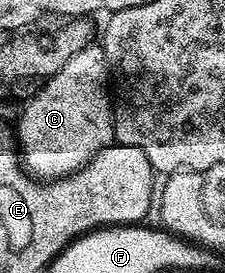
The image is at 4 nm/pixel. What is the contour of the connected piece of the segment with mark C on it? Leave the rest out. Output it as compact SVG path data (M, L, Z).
M92 46L73 54L57 74L48 76L43 88L23 108L17 124L17 147L24 169L36 179L50 182L70 176L93 159L102 148L115 140L115 109L113 88L109 83L109 69L102 47Z

